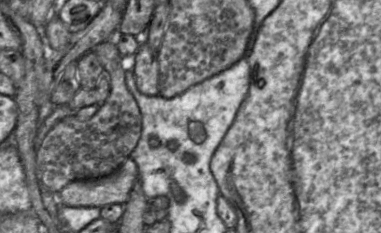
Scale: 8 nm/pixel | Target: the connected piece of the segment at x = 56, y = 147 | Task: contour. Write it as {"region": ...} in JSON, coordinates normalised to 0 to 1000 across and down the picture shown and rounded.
{"region":[[[302,167],[252,193],[241,219],[289,339],[281,429],[231,515],[213,519],[199,494],[189,494],[147,528],[97,635],[94,708],[102,755],[123,811],[144,837],[184,781],[260,768],[304,738],[341,674],[370,588],[367,468],[333,378],[328,309],[336,275],[312,227]]]}

